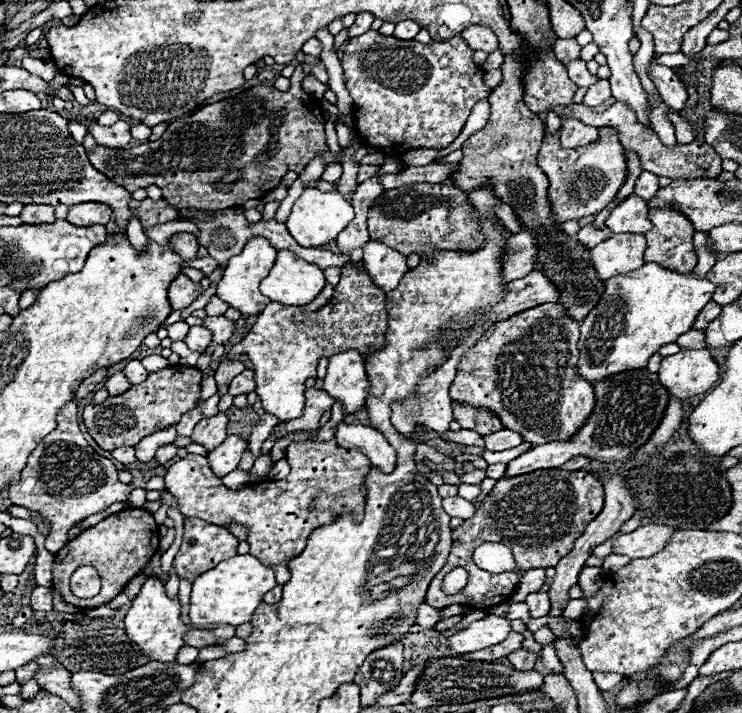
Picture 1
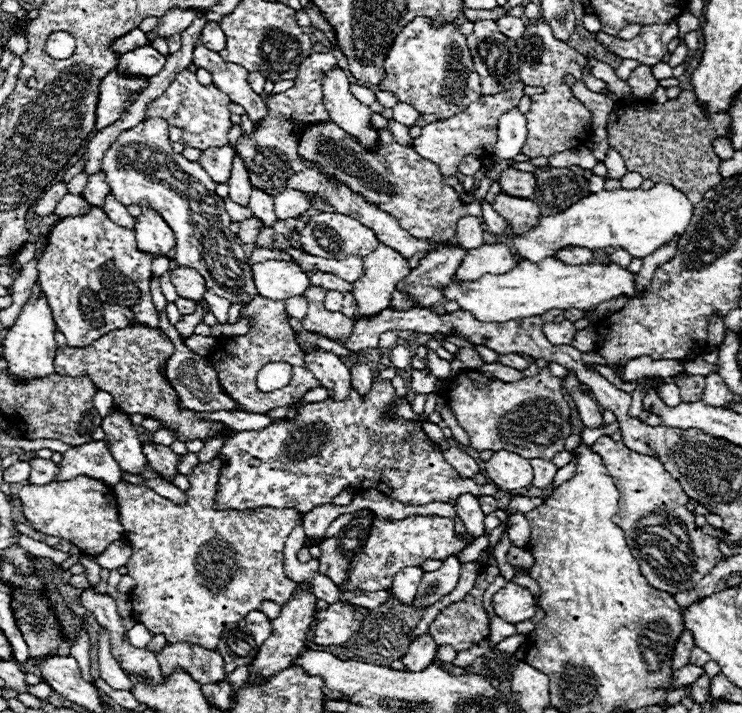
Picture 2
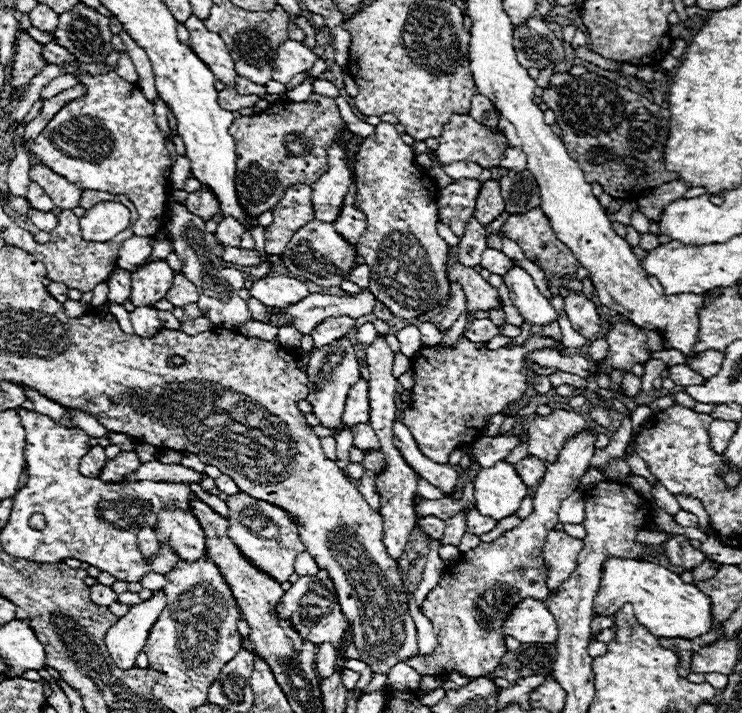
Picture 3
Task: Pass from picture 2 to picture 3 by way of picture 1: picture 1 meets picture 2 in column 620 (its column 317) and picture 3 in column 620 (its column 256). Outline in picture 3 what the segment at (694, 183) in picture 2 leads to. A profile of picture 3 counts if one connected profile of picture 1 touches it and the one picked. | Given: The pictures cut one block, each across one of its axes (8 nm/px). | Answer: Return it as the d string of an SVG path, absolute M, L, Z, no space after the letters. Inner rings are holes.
M554 72L550 88L542 92L542 102L556 114L556 124L564 132L560 138L566 142L570 158L578 162L586 180L602 184L606 194L624 198L678 178L676 172L664 168L664 144L670 122L666 108L594 72L584 76Z

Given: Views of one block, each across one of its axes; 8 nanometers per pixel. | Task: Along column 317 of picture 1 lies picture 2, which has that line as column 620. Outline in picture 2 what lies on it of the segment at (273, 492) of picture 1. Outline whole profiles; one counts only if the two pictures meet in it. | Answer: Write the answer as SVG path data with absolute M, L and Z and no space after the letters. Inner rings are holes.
M602 436L592 450L604 460L608 474L614 478L614 484L618 486L620 492L620 512L614 516L614 522L618 526L622 526L626 540L634 552L634 558L638 560L640 568L642 568L642 576L658 590L674 594L674 592L682 592L682 590L690 590L694 588L724 556L718 550L718 542L716 538L704 534L696 522L690 510L686 510L686 502L690 500L682 486L678 484L678 480L674 480L664 466L660 464L658 458L654 456L646 456L646 454L638 454L628 450L622 442L614 442L610 436Z

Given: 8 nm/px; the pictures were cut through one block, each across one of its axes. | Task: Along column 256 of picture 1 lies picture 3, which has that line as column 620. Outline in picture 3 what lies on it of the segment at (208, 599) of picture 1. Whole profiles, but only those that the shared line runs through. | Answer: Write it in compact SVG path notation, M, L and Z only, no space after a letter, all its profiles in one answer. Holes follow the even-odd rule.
M608 560L604 564L604 578L602 578L602 586L598 590L598 596L594 600L594 614L610 614L612 618L616 616L616 610L630 602L634 606L636 618L638 622L648 628L650 634L654 634L656 638L688 638L694 640L706 632L712 630L714 626L714 618L712 618L712 602L710 598L698 590L698 586L694 584L686 584L680 580L678 574L670 572L664 566L652 564L652 562L640 562L640 560Z

